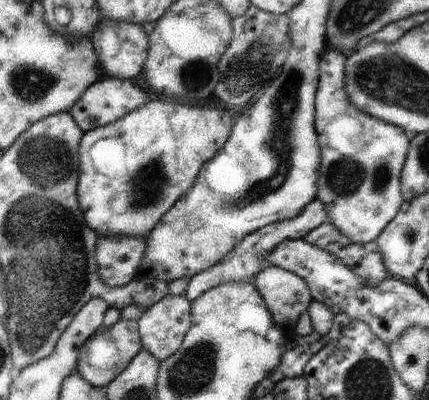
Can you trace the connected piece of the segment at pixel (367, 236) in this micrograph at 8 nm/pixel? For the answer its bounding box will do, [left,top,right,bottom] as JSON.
[316,47,412,244]

